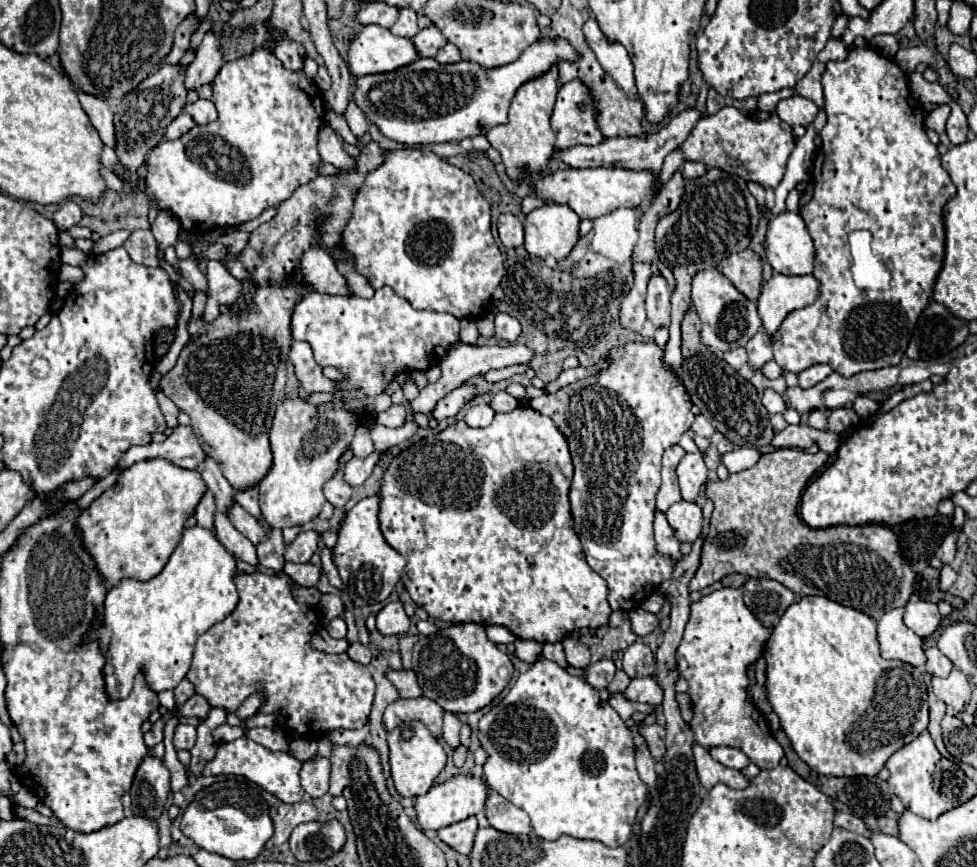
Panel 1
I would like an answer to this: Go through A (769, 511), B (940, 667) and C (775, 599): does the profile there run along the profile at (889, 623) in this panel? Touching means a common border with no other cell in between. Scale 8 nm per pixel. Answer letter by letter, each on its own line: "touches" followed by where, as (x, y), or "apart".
A: touches (889, 610)
B: touches (925, 657)
C: apart

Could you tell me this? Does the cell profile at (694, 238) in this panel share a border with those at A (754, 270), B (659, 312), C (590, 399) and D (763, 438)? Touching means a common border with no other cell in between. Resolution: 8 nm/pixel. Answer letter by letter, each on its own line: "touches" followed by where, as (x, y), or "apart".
A: touches (731, 254)
B: touches (671, 309)
C: touches (664, 363)
D: touches (681, 338)

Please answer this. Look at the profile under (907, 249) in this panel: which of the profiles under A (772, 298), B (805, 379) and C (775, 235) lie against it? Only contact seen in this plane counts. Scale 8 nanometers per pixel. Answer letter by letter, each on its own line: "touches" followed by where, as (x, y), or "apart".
A: touches (802, 307)
B: touches (818, 363)
C: touches (810, 238)

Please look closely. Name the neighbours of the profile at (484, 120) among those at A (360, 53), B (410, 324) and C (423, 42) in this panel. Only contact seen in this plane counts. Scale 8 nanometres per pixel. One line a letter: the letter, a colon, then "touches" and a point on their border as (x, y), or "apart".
A: touches (388, 71)
B: apart
C: touches (426, 57)

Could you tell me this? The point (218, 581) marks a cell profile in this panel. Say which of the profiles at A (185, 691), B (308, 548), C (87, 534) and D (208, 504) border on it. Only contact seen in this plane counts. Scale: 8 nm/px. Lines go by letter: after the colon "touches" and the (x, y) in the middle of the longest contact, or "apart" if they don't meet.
A: touches (179, 682)
B: apart
C: touches (153, 576)
D: touches (204, 526)

